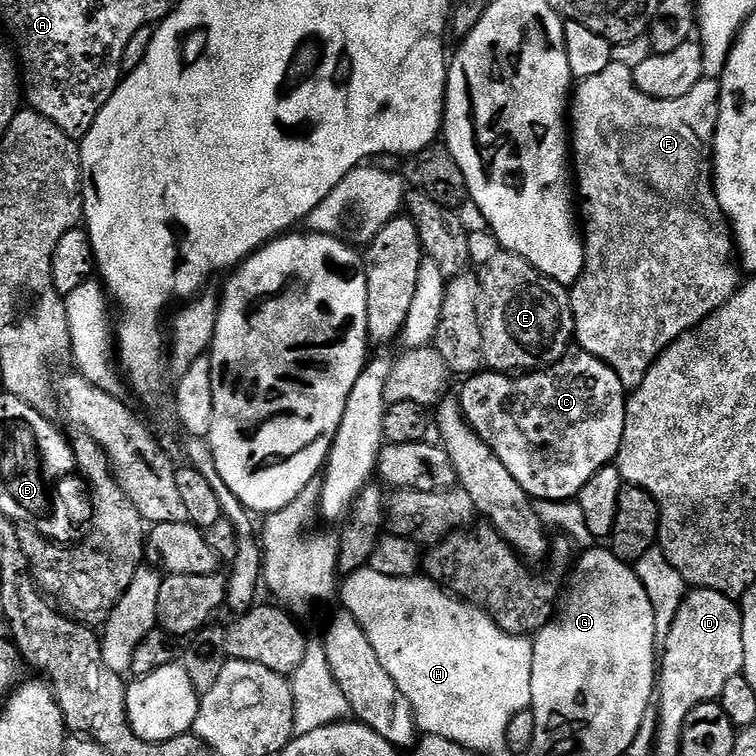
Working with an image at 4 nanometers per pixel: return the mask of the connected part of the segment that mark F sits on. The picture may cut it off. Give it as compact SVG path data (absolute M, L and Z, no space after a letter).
M611 64L606 66L606 70L601 70L599 74L594 74L594 78L586 78L579 81L575 85L574 95L570 100L570 152L574 157L574 184L578 189L578 212L582 217L582 235L584 238L584 269L576 283L571 285L570 295L572 297L572 313L574 314L574 322L576 323L575 343L581 349L590 354L594 354L594 358L598 358L603 364L609 364L614 370L614 374L618 374L618 378L622 378L625 389L631 390L639 386L642 378L646 378L646 374L650 370L650 366L660 357L671 344L676 341L679 336L691 333L693 330L699 329L700 325L708 319L712 313L717 312L720 307L731 298L733 294L740 289L742 283L742 268L739 263L732 264L732 256L734 260L734 237L732 229L727 220L724 218L724 212L720 208L720 203L716 197L716 185L714 180L714 169L712 166L712 150L711 143L716 136L716 122L718 120L718 110L720 109L720 82L719 80L702 79L698 82L698 86L694 86L694 90L690 90L690 94L682 94L682 98L650 98L650 94L642 94L642 90L638 90L638 86L632 77L632 69L622 66L621 64Z

